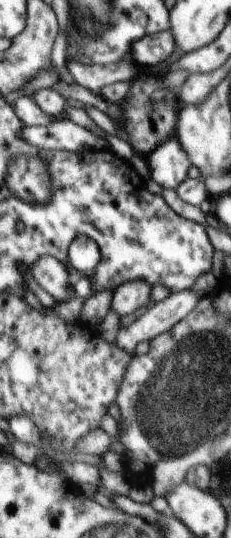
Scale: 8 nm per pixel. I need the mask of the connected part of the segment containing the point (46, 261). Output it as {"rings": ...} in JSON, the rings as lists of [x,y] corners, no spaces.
{"rings":[[[43,256],[35,266],[31,266],[31,274],[37,284],[53,296],[58,303],[75,298],[75,290],[69,282],[69,272],[66,265],[52,256]]]}

